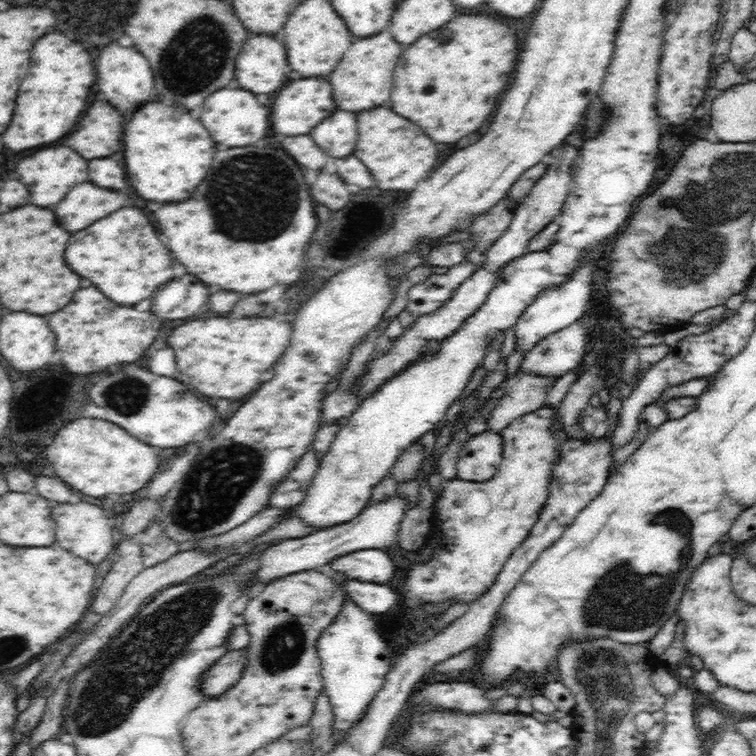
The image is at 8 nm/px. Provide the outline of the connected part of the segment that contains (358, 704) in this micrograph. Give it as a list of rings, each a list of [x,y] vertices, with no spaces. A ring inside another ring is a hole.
[[[344,594],[344,604],[338,616],[320,634],[316,652],[321,662],[323,691],[333,710],[335,742],[340,744],[348,736],[348,730],[364,718],[366,708],[384,684],[394,652],[380,636],[370,613],[364,612],[347,594]]]

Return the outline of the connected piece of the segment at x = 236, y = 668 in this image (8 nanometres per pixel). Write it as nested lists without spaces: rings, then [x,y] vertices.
[[[247,647],[232,650],[212,663],[212,666],[203,672],[199,684],[200,692],[206,697],[214,697],[234,686],[242,676],[246,655]]]

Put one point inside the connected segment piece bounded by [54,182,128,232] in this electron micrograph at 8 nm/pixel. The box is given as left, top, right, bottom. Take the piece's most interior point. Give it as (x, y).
(84, 204)

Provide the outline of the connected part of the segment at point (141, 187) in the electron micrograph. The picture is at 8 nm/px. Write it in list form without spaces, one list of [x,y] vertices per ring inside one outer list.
[[[150,102],[142,106],[128,120],[124,130],[124,164],[130,178],[130,184],[136,192],[146,200],[156,202],[182,202],[188,200],[194,188],[206,178],[212,168],[212,160],[216,154],[216,142],[210,138],[208,130],[200,124],[200,120],[192,118],[188,110],[182,106],[166,106],[162,102]]]

